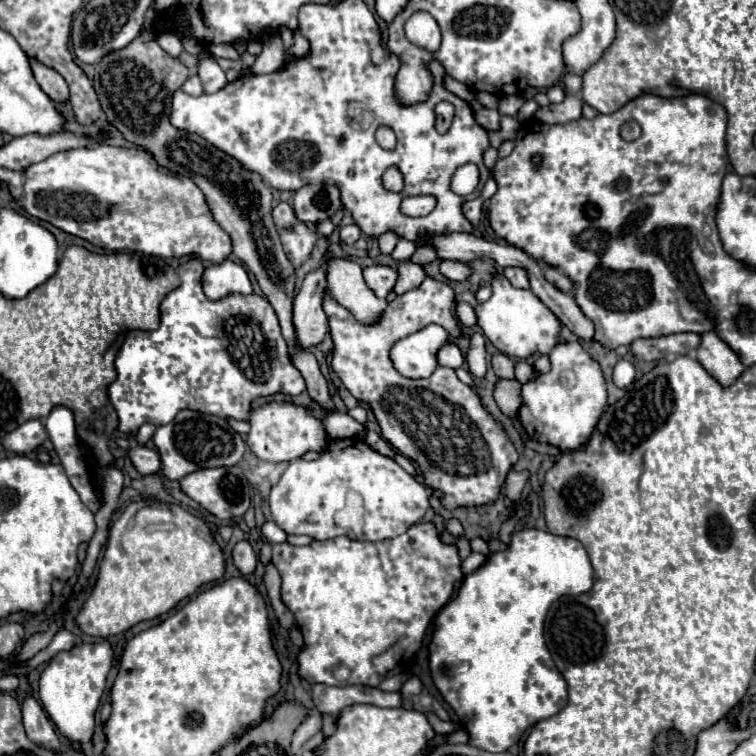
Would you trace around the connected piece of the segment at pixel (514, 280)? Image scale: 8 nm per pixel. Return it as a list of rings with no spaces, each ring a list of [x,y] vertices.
[[[507,268],[507,270],[505,270],[505,278],[507,278],[515,288],[529,288],[527,274],[525,274],[521,268]]]

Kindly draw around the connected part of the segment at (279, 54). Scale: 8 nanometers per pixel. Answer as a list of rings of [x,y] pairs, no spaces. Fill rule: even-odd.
[[[271,34],[265,42],[263,42],[263,52],[257,56],[255,64],[251,66],[251,72],[255,74],[267,74],[267,72],[275,72],[279,68],[283,68],[285,64],[285,46],[279,34]]]

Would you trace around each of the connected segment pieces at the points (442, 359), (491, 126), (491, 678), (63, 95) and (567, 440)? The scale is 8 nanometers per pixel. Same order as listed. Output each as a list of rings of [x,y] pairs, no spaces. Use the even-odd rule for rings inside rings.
[[[453,342],[445,344],[445,346],[439,350],[437,358],[439,358],[439,364],[441,364],[441,366],[447,366],[447,368],[461,368],[463,362],[465,362],[463,354],[459,352],[459,348],[457,348]]]
[[[483,112],[483,114],[475,114],[475,120],[479,126],[483,126],[489,132],[499,130],[499,112]]]
[[[543,530],[515,532],[507,552],[489,556],[479,570],[465,576],[455,600],[451,600],[435,618],[429,642],[429,670],[437,690],[471,734],[469,744],[487,752],[505,752],[529,726],[557,714],[567,704],[567,684],[563,676],[559,676],[559,670],[545,646],[543,622],[549,606],[557,598],[565,594],[583,594],[591,584],[593,568],[583,544]],[[441,664],[451,668],[449,676],[441,674]]]
[[[31,60],[31,68],[33,68],[33,74],[41,86],[41,90],[57,104],[63,104],[69,100],[69,88],[67,88],[67,82],[63,80],[63,76],[59,76],[55,70],[39,64],[37,60]]]
[[[559,342],[551,352],[551,370],[547,374],[537,374],[533,382],[527,382],[521,396],[523,404],[519,408],[519,418],[533,440],[559,446],[561,450],[577,450],[589,440],[599,416],[603,414],[607,404],[607,384],[601,366],[579,342]],[[565,370],[567,382],[563,380]]]

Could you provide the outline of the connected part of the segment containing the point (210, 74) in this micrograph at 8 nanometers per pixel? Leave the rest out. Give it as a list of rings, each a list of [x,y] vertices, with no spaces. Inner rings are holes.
[[[211,56],[201,58],[201,62],[199,62],[199,78],[203,82],[203,90],[209,92],[209,94],[227,86],[225,72],[221,70],[221,66]]]

